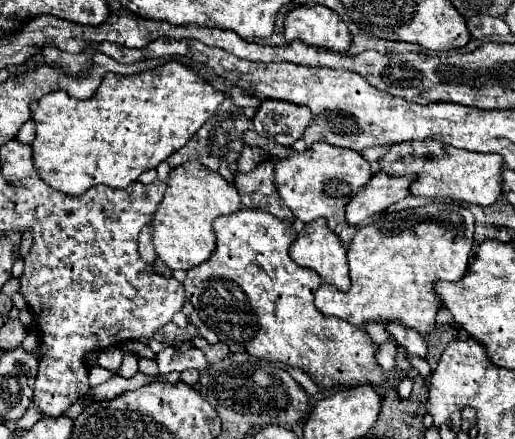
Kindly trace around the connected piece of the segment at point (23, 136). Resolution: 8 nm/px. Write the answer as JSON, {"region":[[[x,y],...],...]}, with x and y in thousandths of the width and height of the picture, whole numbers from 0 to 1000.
{"region":[[[54,273],[54,278],[39,292],[39,301],[31,305],[31,319],[43,323],[43,328],[62,328],[62,319],[66,319],[66,278],[62,278],[62,273]]]}

